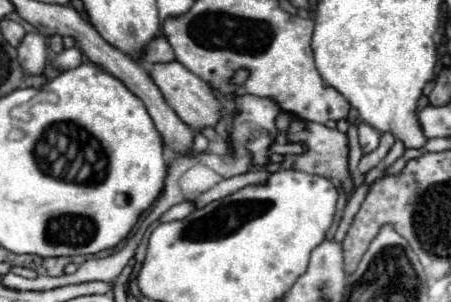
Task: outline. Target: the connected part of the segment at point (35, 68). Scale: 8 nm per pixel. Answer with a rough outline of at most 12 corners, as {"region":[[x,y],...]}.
{"region":[[28,32],[16,50],[30,74],[44,72],[44,36]]}

